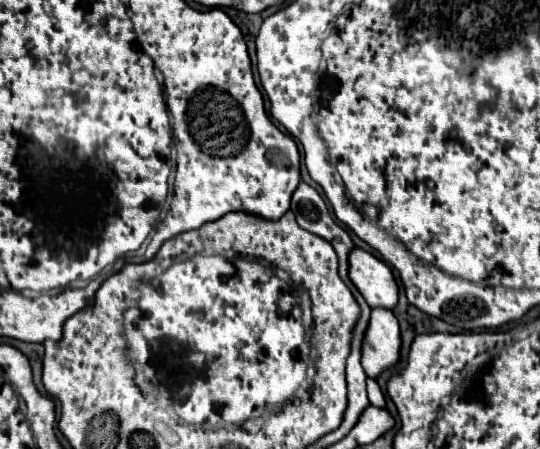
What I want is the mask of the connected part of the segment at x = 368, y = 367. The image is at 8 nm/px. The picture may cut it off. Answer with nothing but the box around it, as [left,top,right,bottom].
[361,309,399,377]

